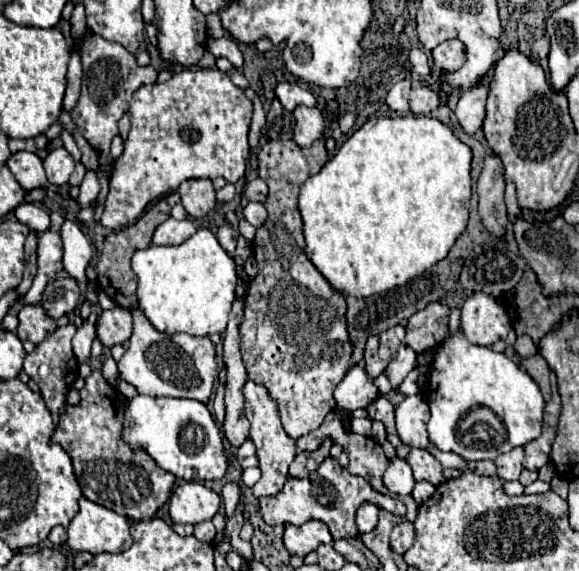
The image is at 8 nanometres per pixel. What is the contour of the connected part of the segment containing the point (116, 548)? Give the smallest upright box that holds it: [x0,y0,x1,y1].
[68,497,132,555]

